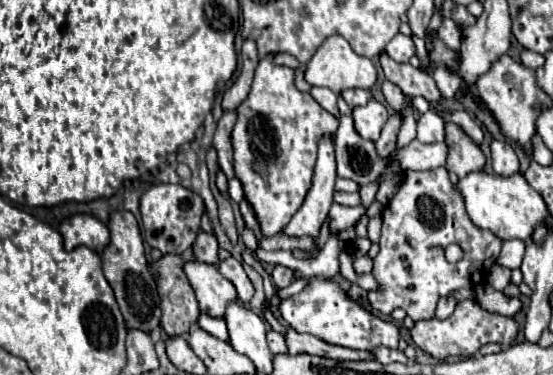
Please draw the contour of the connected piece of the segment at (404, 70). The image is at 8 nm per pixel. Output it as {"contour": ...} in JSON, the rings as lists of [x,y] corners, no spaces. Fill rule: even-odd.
{"contour":[[[385,52],[379,54],[379,62],[381,62],[381,68],[385,72],[385,78],[393,84],[397,84],[403,94],[407,96],[423,96],[427,102],[431,104],[437,104],[441,98],[439,98],[439,90],[433,82],[433,78],[427,74],[427,72],[421,72],[417,68],[413,68],[411,64],[399,64],[399,62],[393,62]]]}

